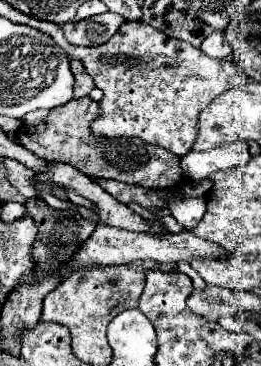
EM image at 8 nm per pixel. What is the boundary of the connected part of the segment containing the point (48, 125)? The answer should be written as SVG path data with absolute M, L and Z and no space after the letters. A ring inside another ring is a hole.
M89 96L71 100L65 106L51 110L45 122L37 126L21 126L17 132L19 142L43 160L57 160L77 170L83 170L91 178L113 178L125 184L137 184L143 188L169 188L183 182L179 158L169 150L145 144L137 138L95 138L90 125L99 113L98 102Z

